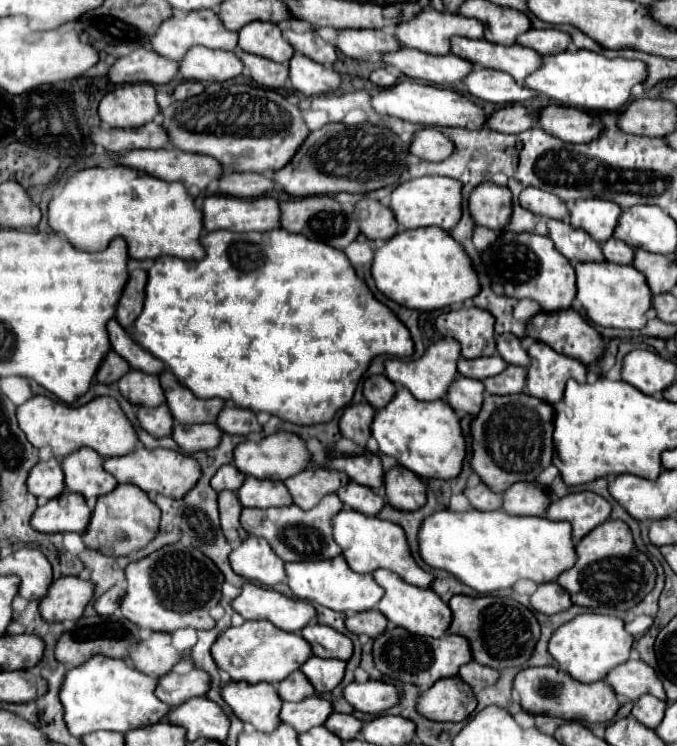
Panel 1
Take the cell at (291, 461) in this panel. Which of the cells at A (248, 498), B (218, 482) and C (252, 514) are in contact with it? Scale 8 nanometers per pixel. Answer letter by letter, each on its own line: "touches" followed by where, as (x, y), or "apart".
A: touches (264, 478)
B: touches (238, 469)
C: apart

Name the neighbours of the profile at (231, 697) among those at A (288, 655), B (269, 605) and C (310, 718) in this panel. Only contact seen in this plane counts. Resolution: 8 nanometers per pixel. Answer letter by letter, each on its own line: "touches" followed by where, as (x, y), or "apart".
A: touches (253, 683)
B: apart
C: touches (279, 711)

